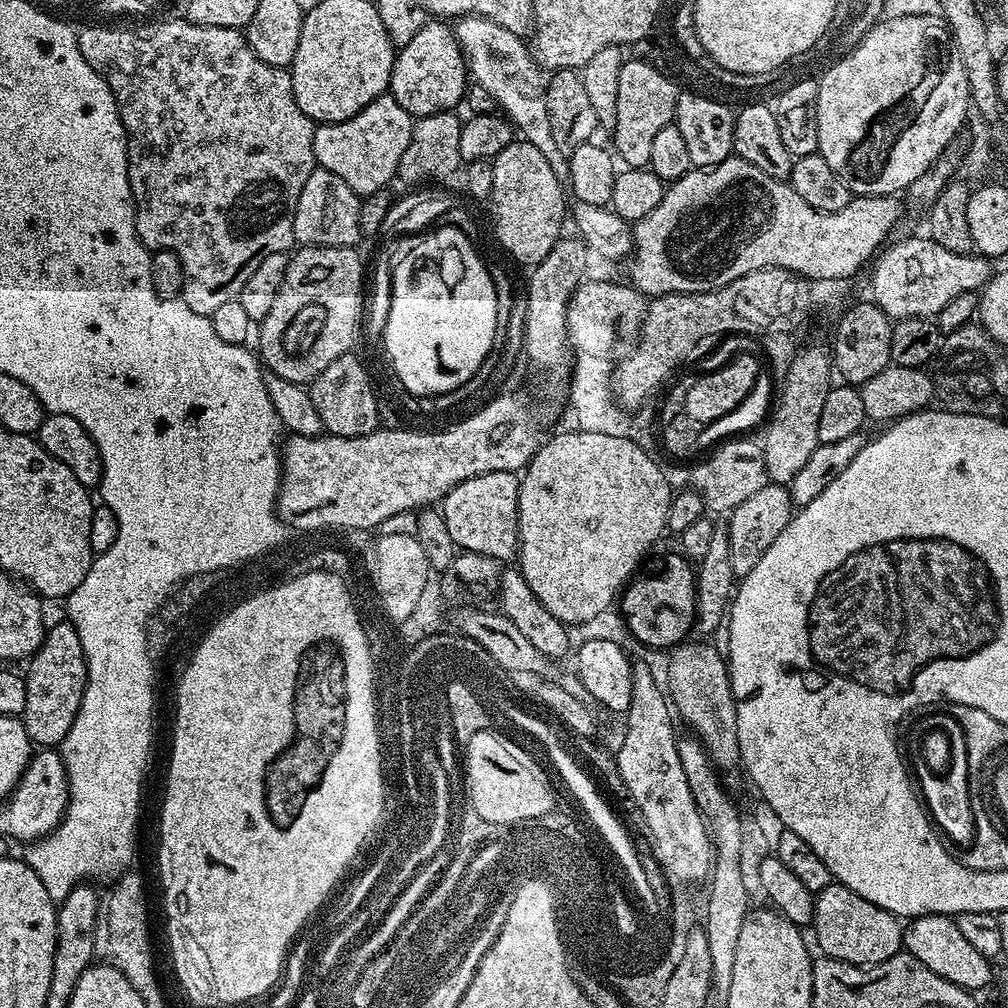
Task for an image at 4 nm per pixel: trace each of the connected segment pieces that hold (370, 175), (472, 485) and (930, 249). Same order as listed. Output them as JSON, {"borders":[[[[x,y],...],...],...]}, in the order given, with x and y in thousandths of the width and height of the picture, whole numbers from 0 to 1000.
{"borders":[[[[388,93],[371,97],[355,113],[334,123],[318,123],[312,133],[312,153],[316,166],[335,173],[347,188],[360,196],[386,186],[395,169],[395,161],[407,145],[411,117]]],[[[483,468],[450,482],[440,491],[438,507],[442,526],[450,534],[453,545],[487,552],[489,557],[504,556],[513,551],[514,486],[516,477],[511,468]]],[[[917,232],[885,238],[864,263],[864,297],[886,319],[912,313],[928,315],[942,296],[959,290],[971,291],[975,287],[986,273],[986,266],[980,262],[983,261],[971,252],[938,248]]]]}

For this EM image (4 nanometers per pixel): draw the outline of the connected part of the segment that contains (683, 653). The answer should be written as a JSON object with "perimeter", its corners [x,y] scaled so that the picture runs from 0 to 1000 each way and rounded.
{"perimeter":[[[702,637],[672,640],[664,650],[661,687],[670,707],[690,726],[689,731],[702,744],[711,765],[721,768],[734,758],[731,700],[723,679],[721,656],[715,646]]]}

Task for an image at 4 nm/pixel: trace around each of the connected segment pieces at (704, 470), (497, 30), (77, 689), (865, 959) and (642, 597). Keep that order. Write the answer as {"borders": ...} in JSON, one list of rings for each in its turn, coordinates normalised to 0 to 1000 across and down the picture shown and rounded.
{"borders":[[[[722,435],[707,447],[703,456],[698,456],[687,468],[686,483],[698,496],[698,503],[703,509],[725,509],[726,505],[736,502],[740,494],[744,494],[756,482],[763,479],[758,457],[758,445],[753,439],[738,435]]],[[[477,16],[455,17],[450,24],[452,40],[460,52],[465,72],[473,86],[482,89],[489,97],[489,100],[496,106],[499,105],[499,112],[503,118],[509,122],[513,132],[523,140],[524,143],[532,145],[542,156],[542,161],[546,162],[546,167],[556,183],[559,183],[559,190],[562,194],[567,191],[567,178],[565,177],[565,167],[563,152],[553,145],[549,130],[546,124],[545,109],[542,108],[541,93],[542,77],[536,65],[528,56],[525,45],[512,34],[507,34],[506,30],[501,30],[494,26],[492,22],[486,22]]],[[[70,617],[63,618],[53,623],[51,620],[45,626],[40,644],[26,659],[26,704],[22,713],[26,728],[33,739],[41,743],[55,743],[63,738],[65,728],[69,728],[69,720],[73,720],[73,712],[81,700],[83,682],[87,676],[87,662],[77,625]]],[[[826,875],[808,889],[808,907],[804,918],[810,924],[810,937],[816,947],[844,956],[870,956],[887,950],[897,940],[897,921],[885,905],[855,891],[839,878]]],[[[674,549],[657,553],[650,558],[647,565],[624,576],[615,598],[626,632],[642,642],[661,645],[676,638],[682,632],[683,625],[685,627],[688,624],[690,605],[689,566]]]]}

